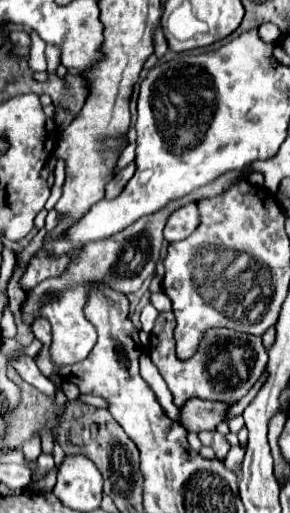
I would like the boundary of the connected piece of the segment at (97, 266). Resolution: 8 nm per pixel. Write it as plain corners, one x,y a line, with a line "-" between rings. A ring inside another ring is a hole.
246,168
242,172
228,172
220,178
216,178
214,182
206,184
204,188
194,190
190,196
184,196
182,200
168,204
164,210
158,210
156,214
140,218
126,230
122,230
110,238
86,244
82,248
82,252
72,258
72,262
64,274
60,274
56,278
48,278
48,280
40,282
40,286
34,286
32,290
26,292
26,298
20,306
22,322
26,326
32,326
32,322
36,322
36,318
44,318
52,326
50,360
56,366
56,372
52,372
48,378
54,384
62,382
60,372
58,372
60,368
84,360
90,354
92,346
96,344
96,328
88,322
88,318
84,318
84,302
88,300
88,290
92,290
92,286
96,286
96,282
104,282
104,286
112,286
112,290
120,290
122,294
136,292
142,286
142,282
154,274
154,260
158,260
162,240
164,240
162,228
164,228
170,212
176,210
178,206
188,204
188,202
196,202
198,198
216,196
216,194
224,192
242,174
248,176
250,170

